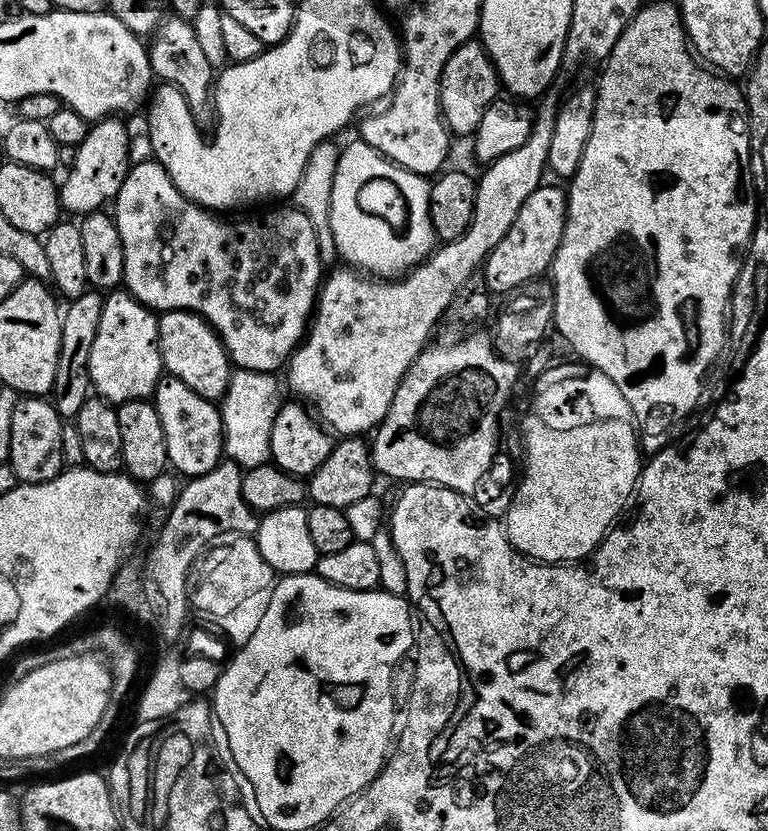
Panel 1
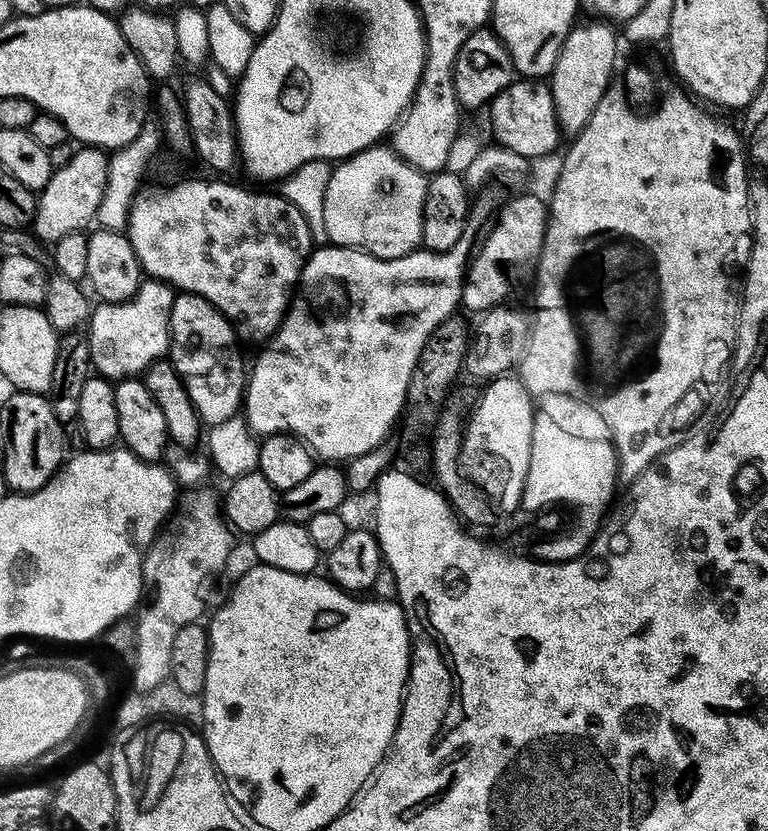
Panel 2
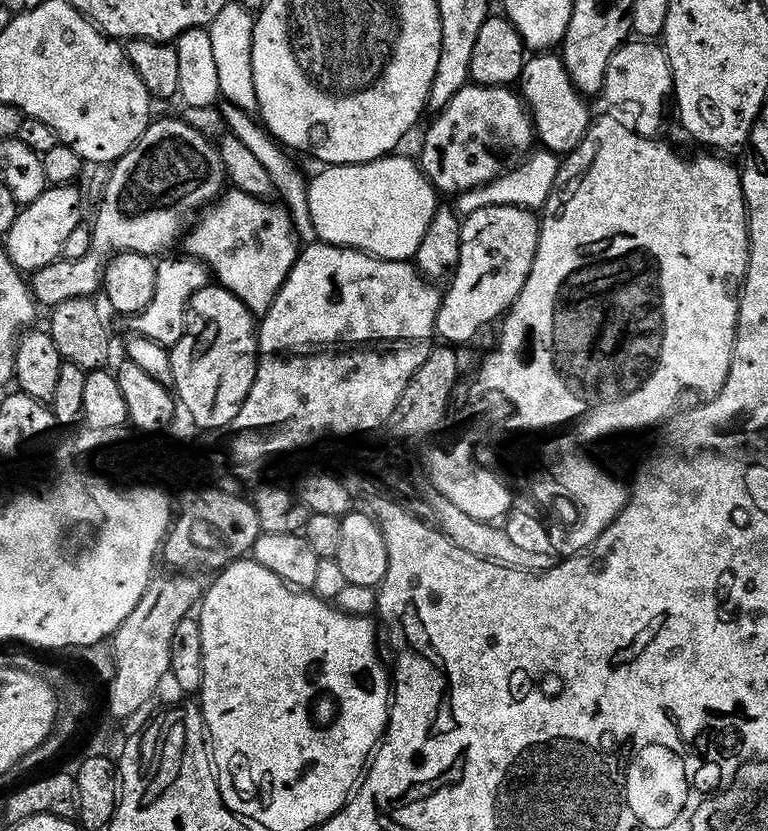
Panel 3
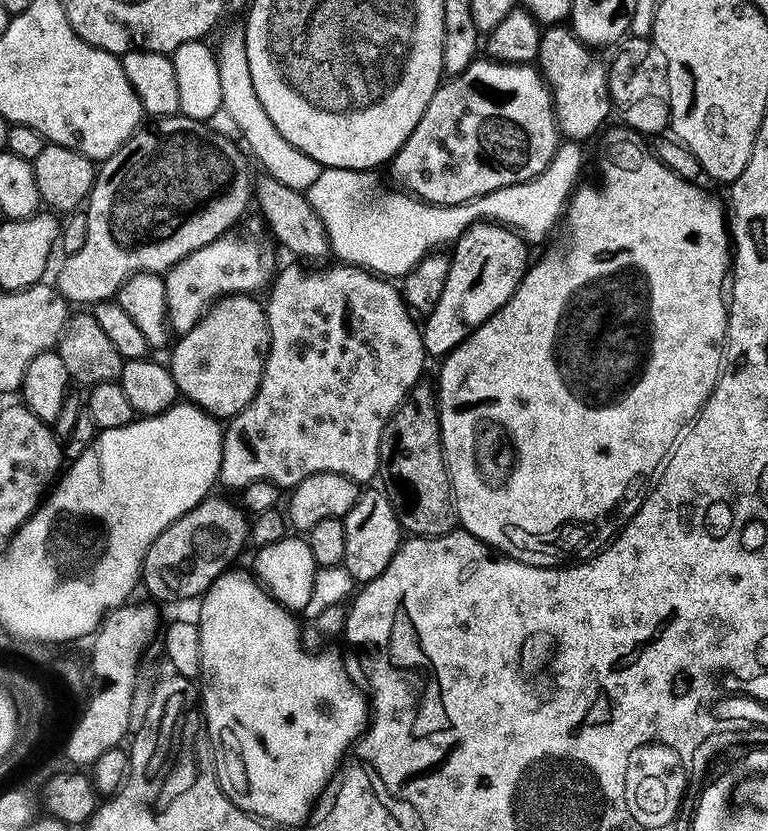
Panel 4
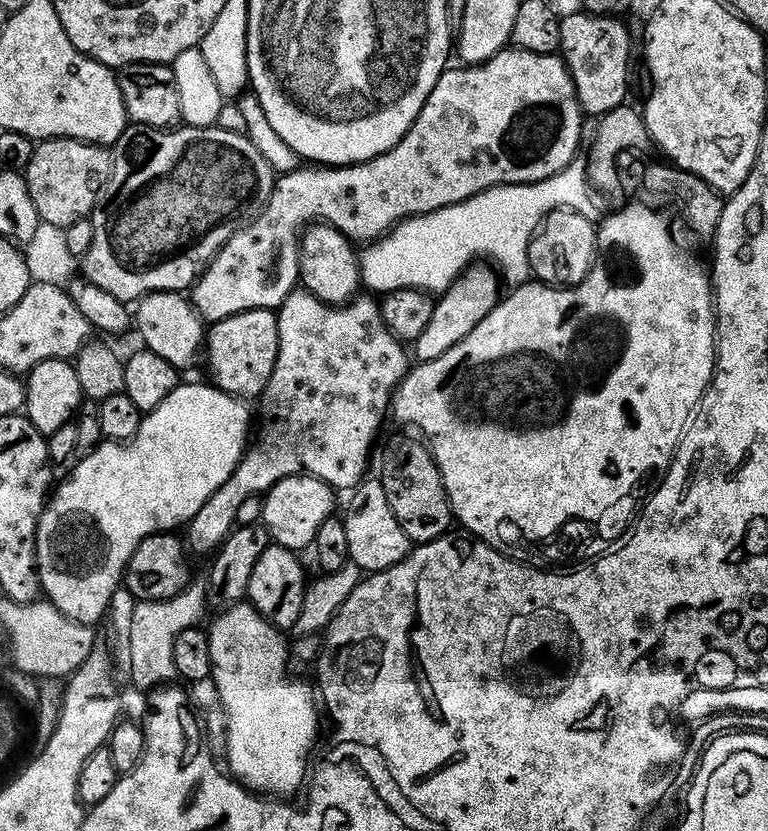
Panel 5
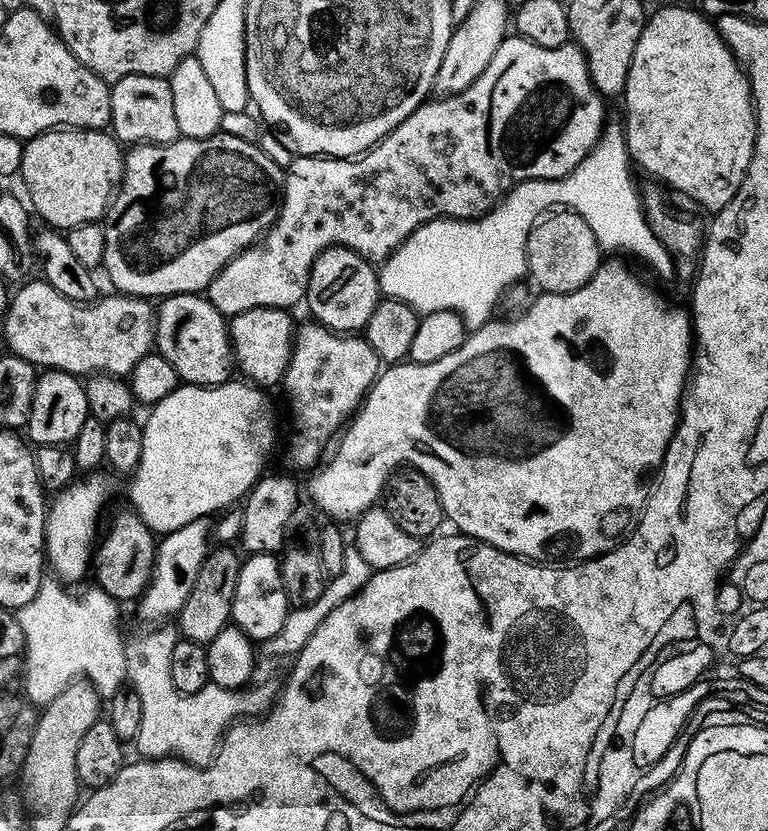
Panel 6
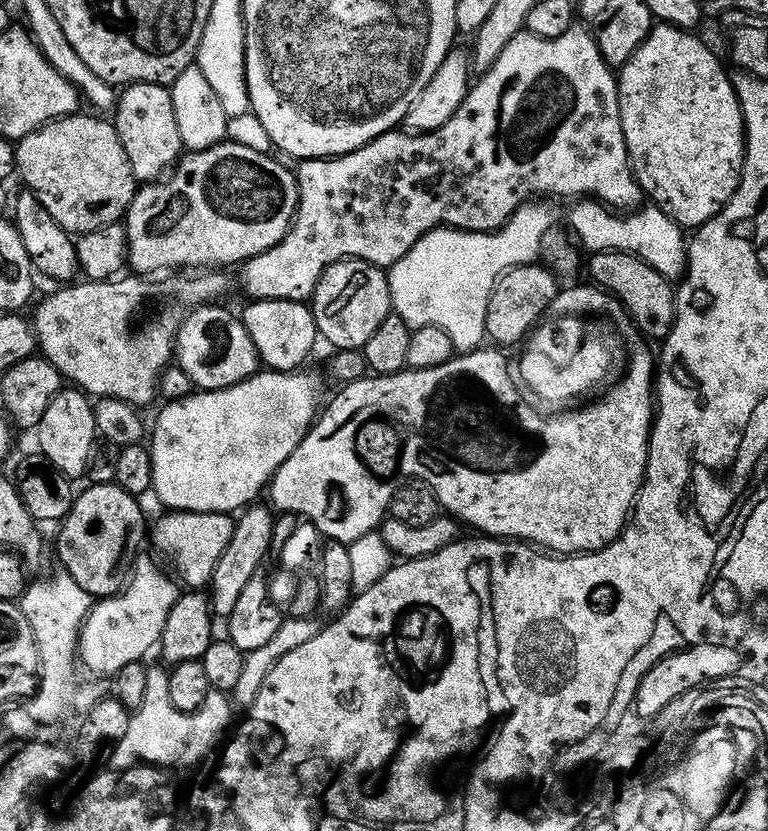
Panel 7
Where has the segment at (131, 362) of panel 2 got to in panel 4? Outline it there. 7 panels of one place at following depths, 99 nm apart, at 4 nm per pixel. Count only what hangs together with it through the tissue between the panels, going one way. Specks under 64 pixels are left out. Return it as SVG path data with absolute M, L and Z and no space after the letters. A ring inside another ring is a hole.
M255 219L249 224L241 223L238 230L225 232L220 239L202 246L202 250L186 254L186 258L163 273L168 327L173 333L189 332L218 298L260 294L271 285L278 271L278 245L264 220Z

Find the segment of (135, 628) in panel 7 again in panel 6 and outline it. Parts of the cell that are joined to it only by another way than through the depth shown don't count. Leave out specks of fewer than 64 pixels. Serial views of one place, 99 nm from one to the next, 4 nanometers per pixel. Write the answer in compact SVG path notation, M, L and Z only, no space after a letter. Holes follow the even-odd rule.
M205 518L195 520L173 532L165 532L159 537L156 545L156 561L152 567L152 580L148 589L138 601L140 616L152 622L164 622L167 616L175 617L190 598L190 590L194 590L194 582L198 578L198 570L202 570L202 562L210 551L210 537L213 535L213 521Z

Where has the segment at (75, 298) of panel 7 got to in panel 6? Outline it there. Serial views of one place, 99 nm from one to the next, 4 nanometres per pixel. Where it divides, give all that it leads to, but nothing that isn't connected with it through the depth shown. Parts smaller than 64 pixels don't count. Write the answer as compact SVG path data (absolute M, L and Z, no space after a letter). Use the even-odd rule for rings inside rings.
M43 278L37 280L29 279L27 282L21 283L20 288L15 289L14 295L11 297L8 311L3 313L2 320L4 320L4 340L8 343L7 351L18 358L26 358L26 362L35 364L44 370L55 370L57 372L68 372L71 376L79 376L87 378L93 374L103 374L113 378L127 377L134 370L134 366L138 366L138 362L142 362L142 358L153 351L154 341L156 338L156 314L151 304L147 299L139 296L126 296L123 294L111 294L112 296L101 295L99 298L92 301L92 303L80 303L72 301L70 298L64 297L54 288L54 286L47 283Z

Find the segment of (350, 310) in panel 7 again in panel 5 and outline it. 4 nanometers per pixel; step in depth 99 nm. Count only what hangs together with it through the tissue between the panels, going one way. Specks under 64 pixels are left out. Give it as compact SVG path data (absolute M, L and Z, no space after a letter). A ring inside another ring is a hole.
M313 222L300 237L299 283L324 304L347 304L361 291L360 261L353 241L329 224Z

